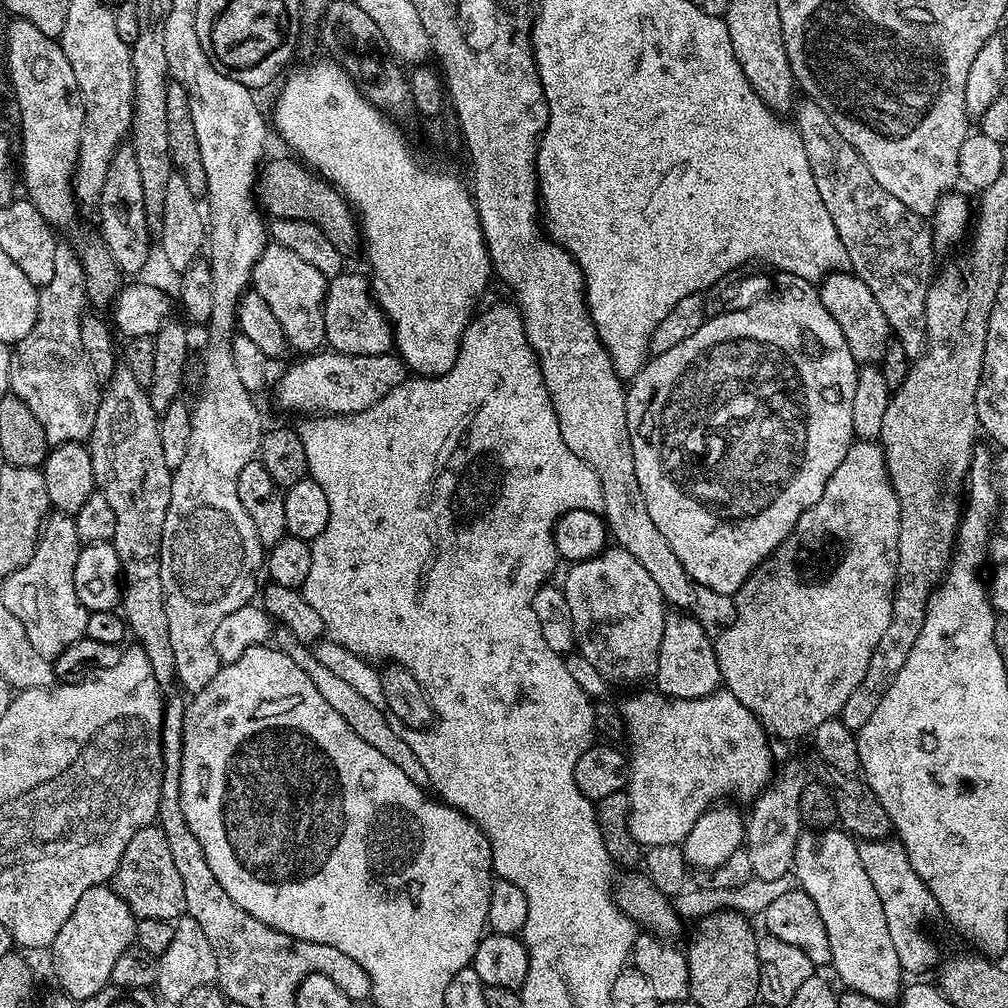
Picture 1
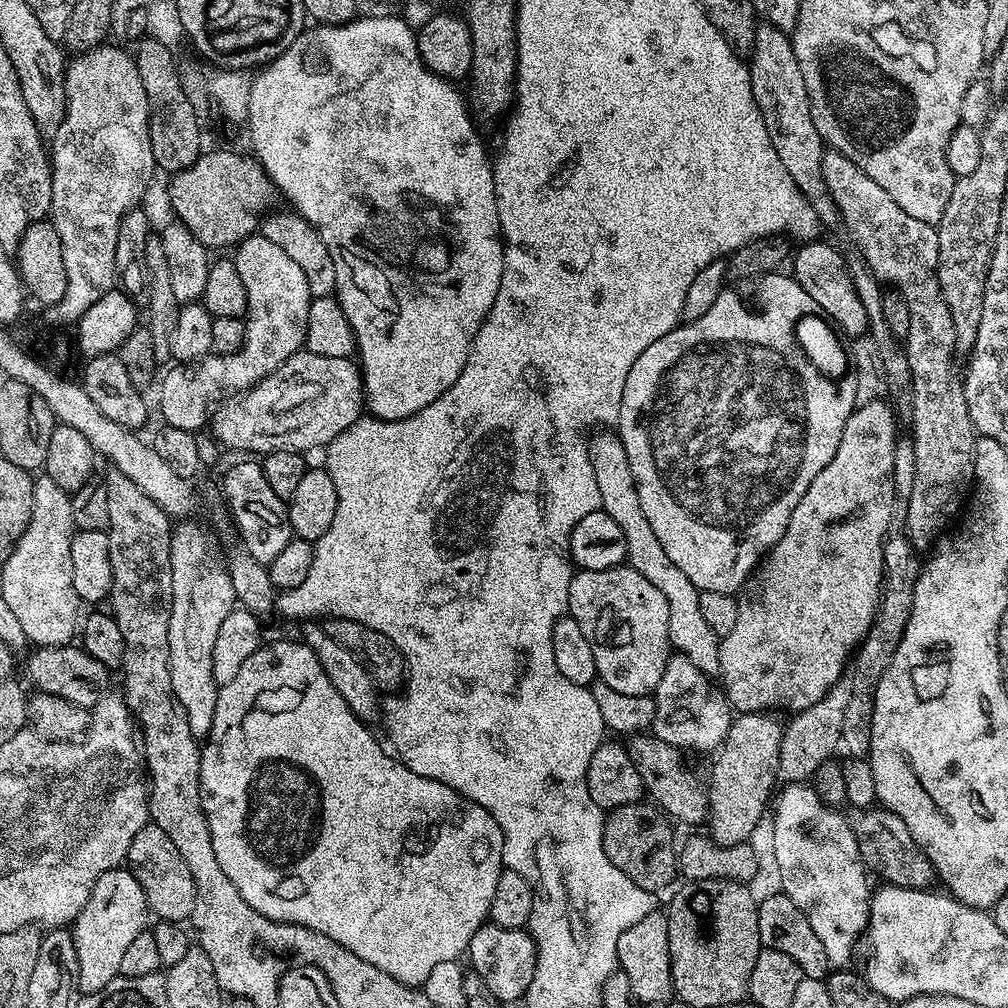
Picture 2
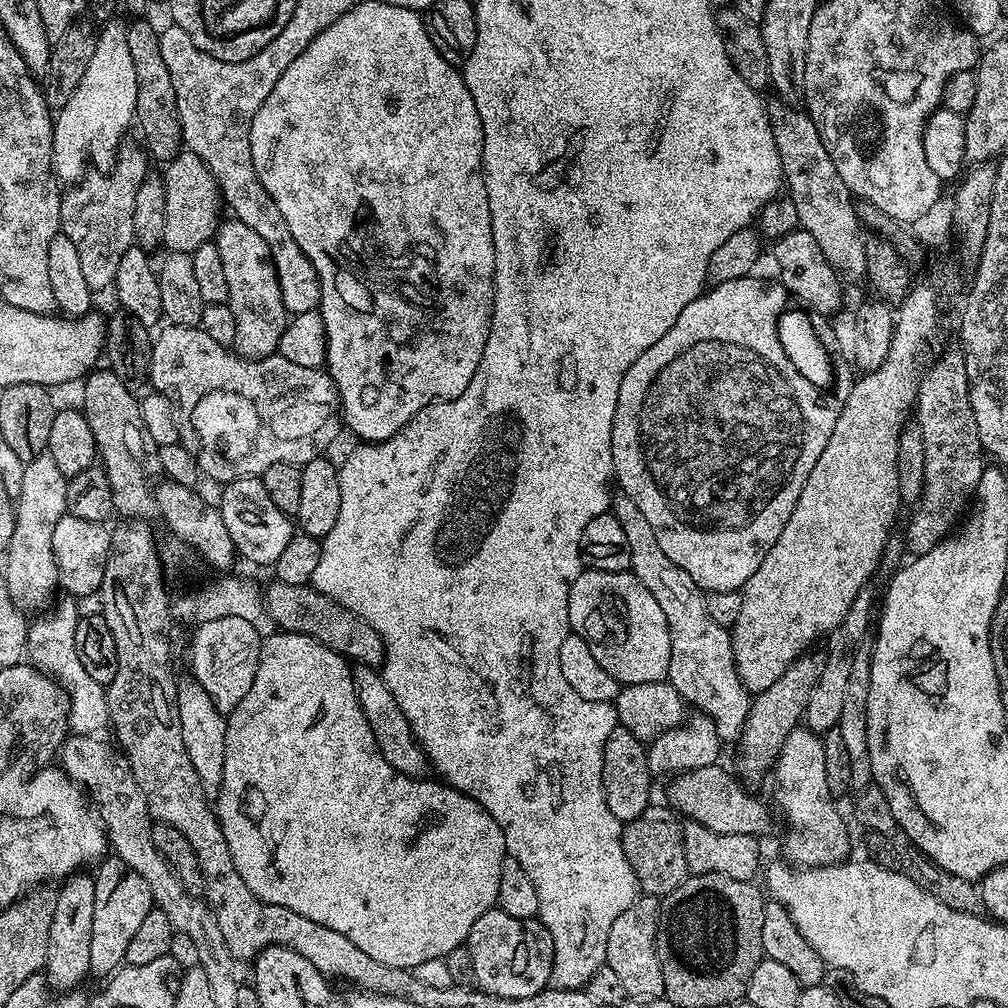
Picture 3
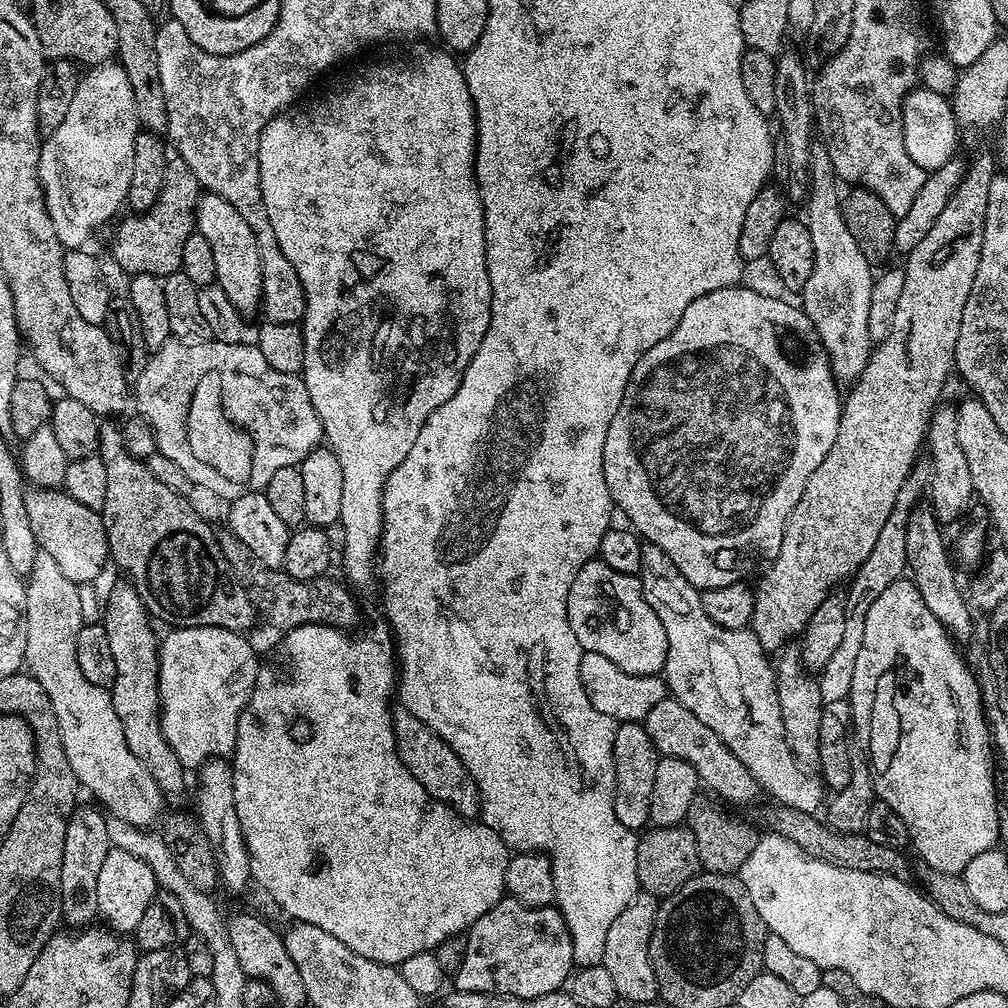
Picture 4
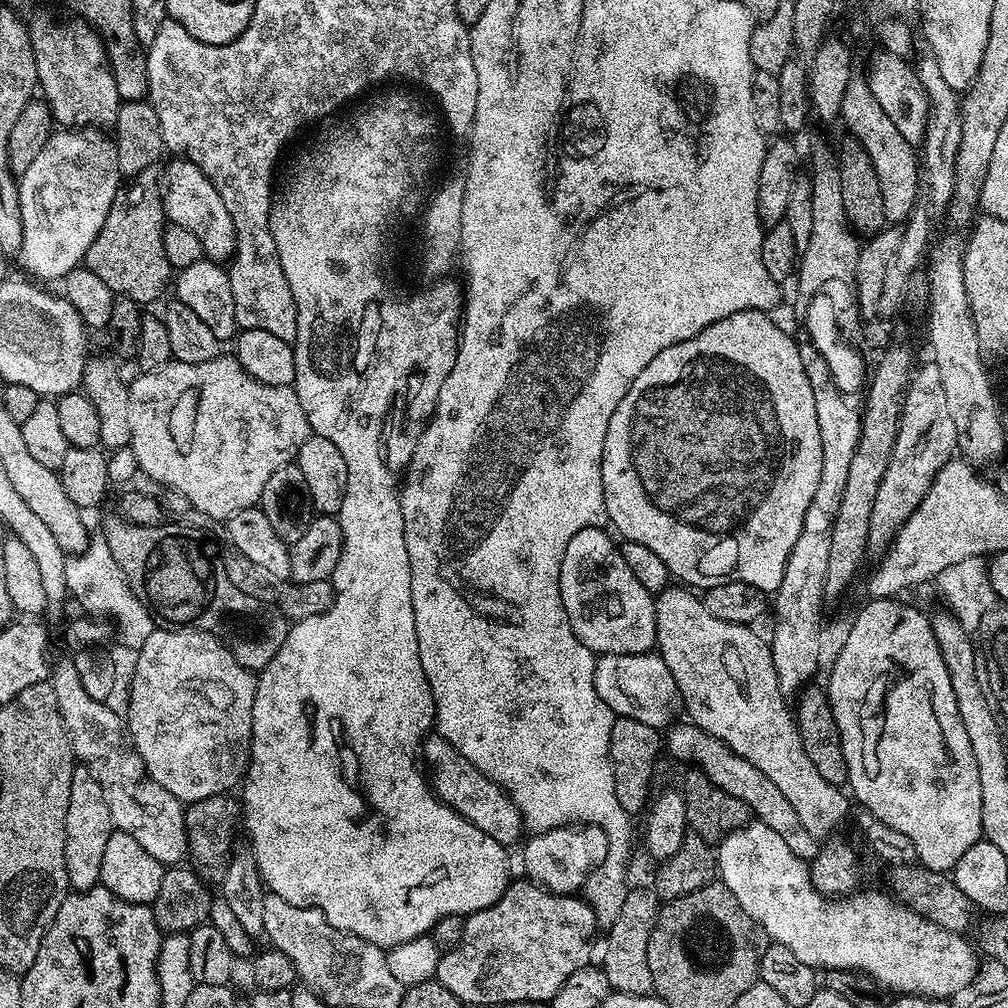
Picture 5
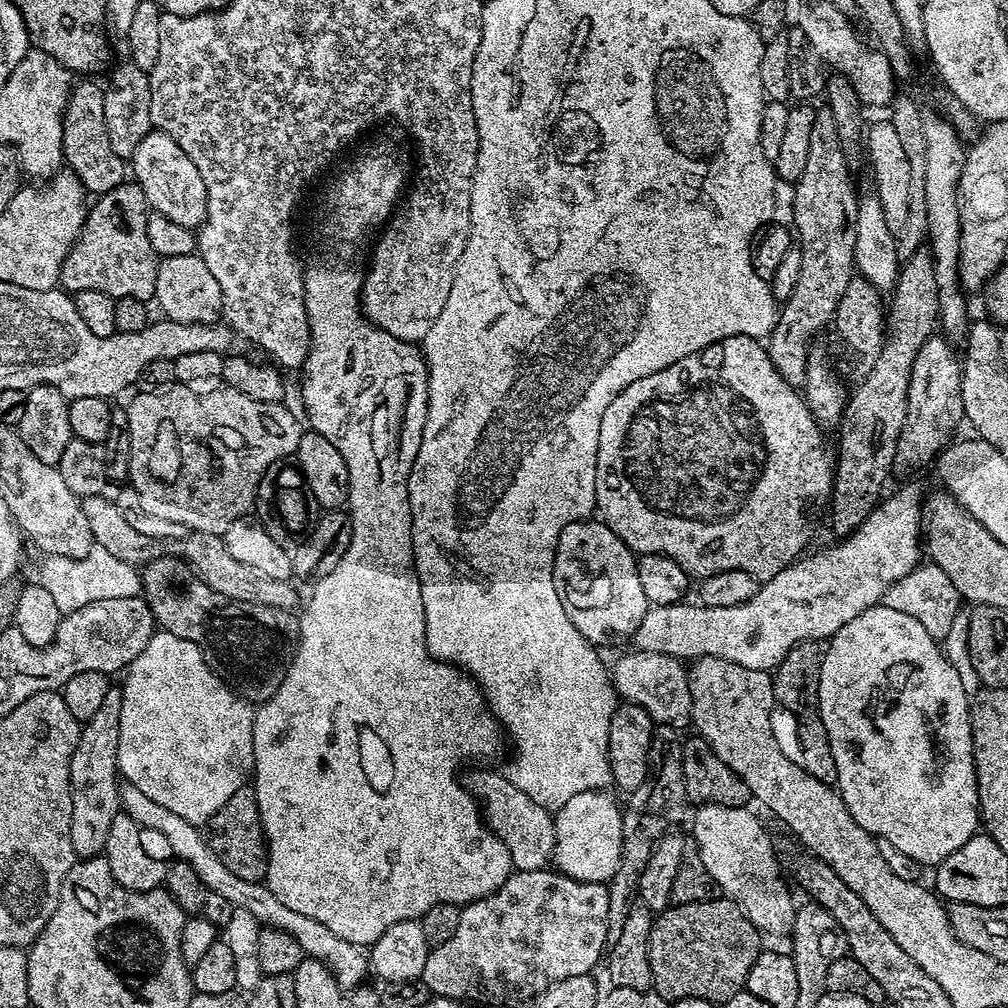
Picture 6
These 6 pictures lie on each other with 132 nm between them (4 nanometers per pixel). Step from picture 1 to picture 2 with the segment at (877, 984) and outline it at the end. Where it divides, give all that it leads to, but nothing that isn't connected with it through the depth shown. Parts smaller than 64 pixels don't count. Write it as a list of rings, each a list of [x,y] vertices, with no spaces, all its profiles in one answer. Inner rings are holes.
[[[788,782],[779,789],[774,800],[774,845],[775,857],[782,874],[783,895],[789,896],[806,914],[806,922],[814,929],[814,934],[822,938],[822,947],[826,949],[829,965],[836,970],[849,967],[852,951],[856,948],[856,939],[865,935],[870,914],[869,873],[860,861],[858,842],[850,830],[847,819],[837,809],[824,804],[818,798],[815,787],[808,782]]]

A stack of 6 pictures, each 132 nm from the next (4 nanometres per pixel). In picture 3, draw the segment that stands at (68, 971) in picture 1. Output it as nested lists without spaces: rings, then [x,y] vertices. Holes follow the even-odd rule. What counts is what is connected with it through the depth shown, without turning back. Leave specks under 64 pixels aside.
[[[114,854],[99,861],[94,879],[94,922],[90,939],[90,966],[95,975],[111,977],[117,968],[124,964],[126,946],[134,938],[138,926],[146,919],[146,914],[154,907],[150,886],[146,881],[126,866]]]

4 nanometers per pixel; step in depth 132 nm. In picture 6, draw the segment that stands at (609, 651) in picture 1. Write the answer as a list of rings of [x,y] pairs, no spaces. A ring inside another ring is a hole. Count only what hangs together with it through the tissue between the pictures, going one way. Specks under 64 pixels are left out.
[[[599,519],[570,522],[570,526],[562,530],[554,554],[554,586],[558,598],[562,598],[562,610],[566,610],[566,618],[570,618],[578,634],[582,634],[592,644],[616,644],[619,640],[631,641],[635,637],[638,626],[650,607],[638,579],[636,562],[637,557],[632,549],[626,547],[618,534],[614,534],[614,530],[610,530]]]

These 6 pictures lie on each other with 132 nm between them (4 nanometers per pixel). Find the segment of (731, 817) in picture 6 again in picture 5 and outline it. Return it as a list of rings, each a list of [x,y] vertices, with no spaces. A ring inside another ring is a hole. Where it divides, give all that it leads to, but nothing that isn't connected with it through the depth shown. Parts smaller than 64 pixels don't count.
[[[753,822],[739,828],[718,844],[718,876],[728,887],[730,894],[766,930],[769,941],[786,946],[806,966],[827,970],[845,968],[865,974],[889,993],[902,996],[929,996],[932,1000],[948,1000],[956,996],[976,976],[978,952],[964,941],[958,932],[942,930],[917,912],[910,911],[891,895],[857,890],[843,898],[824,896],[812,884],[809,865],[798,858],[782,842],[782,834],[770,830],[770,826]]]

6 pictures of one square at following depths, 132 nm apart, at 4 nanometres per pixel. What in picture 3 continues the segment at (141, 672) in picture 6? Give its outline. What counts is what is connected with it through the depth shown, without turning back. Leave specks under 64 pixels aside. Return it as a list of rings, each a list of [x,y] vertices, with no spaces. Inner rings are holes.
[[[214,618],[196,624],[192,630],[192,645],[188,648],[188,656],[192,659],[191,679],[197,680],[202,690],[206,690],[219,712],[233,712],[254,682],[262,638],[243,618]]]

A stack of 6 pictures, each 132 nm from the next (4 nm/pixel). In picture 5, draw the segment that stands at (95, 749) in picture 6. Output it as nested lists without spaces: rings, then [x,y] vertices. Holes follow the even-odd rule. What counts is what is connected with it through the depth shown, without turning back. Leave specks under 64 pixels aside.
[[[78,764],[72,771],[70,801],[66,814],[65,855],[68,885],[73,891],[85,892],[99,885],[103,851],[114,830],[105,794],[87,765]]]

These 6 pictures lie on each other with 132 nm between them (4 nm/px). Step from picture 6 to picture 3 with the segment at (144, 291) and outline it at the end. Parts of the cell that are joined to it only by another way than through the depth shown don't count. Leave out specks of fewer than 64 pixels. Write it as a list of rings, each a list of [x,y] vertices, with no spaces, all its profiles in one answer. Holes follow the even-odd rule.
[[[181,150],[175,158],[167,161],[166,170],[162,175],[166,186],[166,222],[162,225],[163,247],[168,252],[192,253],[198,250],[198,246],[209,243],[215,237],[216,229],[220,227],[222,219],[222,197],[220,188],[216,185],[216,180],[210,174],[206,162],[198,158],[198,154],[187,150]]]

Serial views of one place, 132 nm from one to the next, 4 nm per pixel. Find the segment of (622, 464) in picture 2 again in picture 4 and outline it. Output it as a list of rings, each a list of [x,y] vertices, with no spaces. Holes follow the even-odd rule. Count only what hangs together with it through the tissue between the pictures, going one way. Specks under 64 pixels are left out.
[[[647,542],[642,543],[642,566],[638,575],[646,602],[650,602],[650,610],[658,614],[658,622],[662,622],[662,630],[666,630],[666,662],[662,675],[671,699],[682,702],[682,706],[686,706],[694,718],[706,722],[706,726],[710,726],[710,730],[722,738],[734,758],[738,758],[738,762],[742,762],[742,766],[754,774],[761,789],[773,796],[771,799],[775,803],[815,813],[816,807],[825,803],[826,789],[813,773],[812,777],[802,767],[790,750],[786,730],[782,727],[782,710],[778,706],[776,673],[770,663],[769,653],[765,652],[758,638],[748,628],[726,630],[718,626],[718,622],[710,622],[706,610],[702,610],[701,589],[695,588],[684,577],[682,570],[670,562],[670,554],[666,554],[666,550],[658,550],[658,546]]]

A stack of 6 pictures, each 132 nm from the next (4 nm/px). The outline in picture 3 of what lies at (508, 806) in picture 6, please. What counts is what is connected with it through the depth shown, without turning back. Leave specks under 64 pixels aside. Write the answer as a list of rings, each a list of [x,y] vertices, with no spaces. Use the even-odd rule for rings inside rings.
[[[356,664],[352,668],[352,680],[356,683],[362,714],[366,714],[366,722],[370,722],[370,730],[374,734],[374,742],[378,742],[382,758],[386,758],[394,771],[401,772],[403,776],[423,777],[427,773],[424,771],[430,768],[428,755],[416,740],[410,722],[406,722],[406,714],[402,714],[398,702],[394,702],[394,694],[390,694],[390,686],[386,686],[383,675],[370,666]]]

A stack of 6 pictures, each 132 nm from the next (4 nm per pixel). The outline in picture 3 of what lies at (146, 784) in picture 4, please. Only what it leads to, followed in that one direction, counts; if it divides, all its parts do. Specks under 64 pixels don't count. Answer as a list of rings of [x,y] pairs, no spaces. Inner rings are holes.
[[[60,598],[43,614],[37,615],[28,625],[27,659],[32,667],[40,669],[61,689],[66,690],[68,702],[68,727],[76,734],[92,734],[95,728],[109,723],[108,694],[105,685],[94,682],[82,662],[78,662],[78,646],[74,646],[74,630],[80,621],[81,613],[76,612],[77,601]]]

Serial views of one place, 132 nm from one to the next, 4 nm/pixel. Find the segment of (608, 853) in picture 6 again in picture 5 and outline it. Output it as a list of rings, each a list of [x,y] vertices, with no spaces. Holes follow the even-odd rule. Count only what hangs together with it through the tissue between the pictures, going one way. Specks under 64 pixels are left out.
[[[597,824],[551,828],[529,835],[527,840],[523,875],[541,888],[561,894],[572,894],[583,889],[588,876],[604,861],[608,853],[608,839]]]

